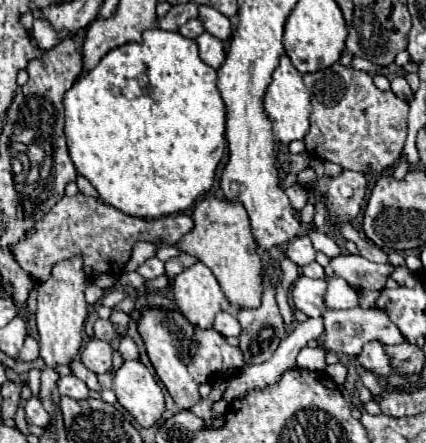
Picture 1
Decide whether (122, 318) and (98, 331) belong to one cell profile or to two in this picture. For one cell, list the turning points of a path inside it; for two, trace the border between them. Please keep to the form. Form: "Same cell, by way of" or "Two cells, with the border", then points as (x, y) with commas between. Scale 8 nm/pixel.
Two cells, with the border (109, 319), (109, 321), (111, 321), (111, 323), (113, 324), (113, 327), (115, 327), (115, 329), (117, 330), (117, 335), (119, 337)

